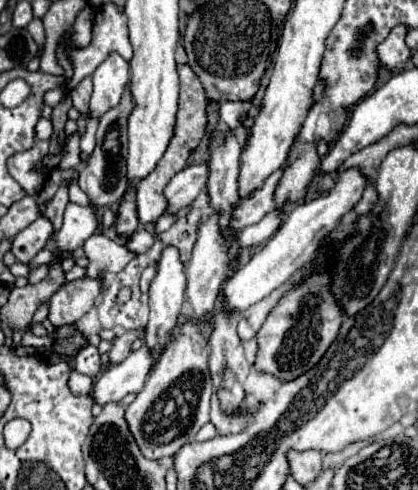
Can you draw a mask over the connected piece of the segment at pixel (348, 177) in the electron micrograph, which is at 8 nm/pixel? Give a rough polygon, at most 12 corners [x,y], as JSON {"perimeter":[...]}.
{"perimeter":[[362,168],[296,206],[224,288],[244,312],[312,260],[362,198]]}

